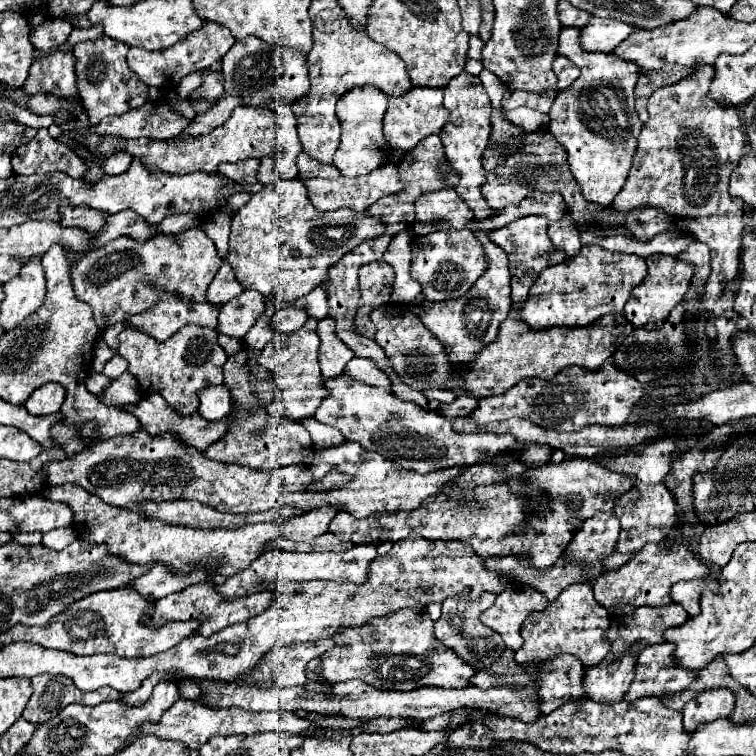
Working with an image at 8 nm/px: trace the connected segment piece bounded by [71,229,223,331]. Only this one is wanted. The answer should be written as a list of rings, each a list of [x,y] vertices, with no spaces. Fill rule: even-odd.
[[[189,229],[183,233],[183,239],[171,239],[167,233],[147,239],[147,243],[135,243],[135,239],[115,239],[115,243],[107,243],[107,247],[99,247],[75,261],[77,263],[71,271],[73,291],[79,299],[93,307],[93,317],[101,331],[125,321],[129,313],[149,309],[155,301],[155,291],[167,291],[183,299],[203,303],[209,283],[223,265],[215,243],[203,229]]]

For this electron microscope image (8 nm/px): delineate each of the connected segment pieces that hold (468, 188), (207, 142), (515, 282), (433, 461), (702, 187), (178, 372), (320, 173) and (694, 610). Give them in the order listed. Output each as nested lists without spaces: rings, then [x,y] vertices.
[[[455,111],[455,117],[445,123],[439,137],[443,139],[443,147],[445,147],[449,165],[459,175],[459,183],[455,187],[457,195],[473,209],[475,219],[491,219],[493,211],[491,211],[491,207],[487,207],[487,201],[481,195],[483,181],[487,181],[487,171],[483,169],[483,151],[489,145],[491,121],[485,121],[485,119],[483,121],[465,121],[465,119],[459,119],[459,111]]]
[[[241,105],[237,107],[231,117],[215,127],[211,133],[201,135],[201,137],[179,137],[179,139],[115,139],[111,135],[103,137],[103,141],[97,145],[101,155],[113,155],[117,151],[125,151],[135,159],[141,159],[143,165],[149,171],[161,171],[169,175],[185,175],[193,171],[203,171],[203,173],[217,173],[219,163],[229,161],[237,163],[249,157],[265,157],[275,149],[277,145],[277,117],[275,111],[271,109],[259,109],[259,107],[247,107]]]
[[[523,217],[519,221],[513,221],[501,229],[491,231],[491,241],[497,243],[509,257],[509,271],[511,271],[511,315],[519,319],[519,311],[523,303],[529,299],[529,289],[539,279],[539,273],[549,265],[549,255],[553,251],[553,243],[547,235],[547,221],[535,219],[535,217]]]
[[[339,375],[335,379],[325,379],[323,387],[327,387],[329,397],[323,399],[321,407],[315,413],[319,423],[337,427],[347,441],[357,441],[369,451],[377,451],[383,457],[403,465],[405,469],[413,469],[417,473],[431,473],[447,467],[469,467],[471,463],[479,463],[487,457],[499,453],[517,453],[523,463],[529,467],[539,467],[549,463],[551,447],[537,443],[517,443],[513,435],[495,435],[495,433],[455,433],[451,421],[437,415],[437,411],[427,411],[415,403],[401,401],[389,391],[363,385],[349,375]]]
[[[695,63],[695,69],[691,75],[685,79],[677,81],[675,85],[667,85],[663,89],[657,89],[649,97],[649,121],[643,125],[643,131],[639,135],[639,147],[633,157],[633,165],[627,177],[627,183],[615,197],[615,207],[621,211],[633,209],[633,207],[645,207],[653,205],[667,215],[675,217],[711,217],[719,215],[719,223],[715,223],[715,231],[711,235],[697,235],[699,241],[707,243],[711,249],[711,275],[707,279],[707,293],[705,293],[705,307],[709,313],[709,325],[707,325],[707,335],[717,341],[719,357],[723,359],[725,369],[733,363],[733,351],[731,351],[731,333],[737,329],[737,313],[733,311],[733,299],[735,293],[731,291],[733,277],[739,273],[739,249],[741,249],[741,231],[743,231],[743,201],[741,199],[731,199],[729,195],[729,177],[731,171],[737,167],[739,159],[743,157],[745,151],[745,131],[743,123],[739,117],[737,107],[721,107],[709,97],[709,87],[711,79],[715,77],[715,67],[707,63]]]
[[[185,325],[167,341],[155,341],[137,329],[119,333],[117,353],[129,363],[129,373],[139,381],[141,395],[159,393],[175,413],[193,415],[199,407],[199,391],[223,383],[223,363],[227,353],[217,343],[217,333],[199,325]]]
[[[303,153],[297,157],[297,167],[299,168],[298,177],[303,181],[306,188],[307,183],[313,181],[313,179],[335,180],[340,175],[335,165],[319,163],[319,161],[315,161],[315,159],[309,159],[309,157],[303,155]]]
[[[707,579],[707,581],[679,581],[671,587],[671,597],[675,603],[683,605],[683,609],[695,617],[699,613],[699,599],[703,591],[707,589],[717,589],[717,581]]]

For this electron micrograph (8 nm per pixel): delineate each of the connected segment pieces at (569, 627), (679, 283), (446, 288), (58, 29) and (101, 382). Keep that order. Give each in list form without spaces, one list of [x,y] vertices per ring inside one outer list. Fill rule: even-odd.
[[[571,585],[555,601],[549,603],[543,611],[533,611],[525,619],[521,627],[521,635],[525,639],[523,647],[515,651],[515,659],[519,665],[535,665],[543,663],[543,659],[551,659],[555,655],[571,653],[579,657],[585,665],[597,665],[605,659],[605,655],[611,651],[611,643],[603,639],[611,625],[611,615],[605,607],[601,607],[595,597],[593,589],[589,585]]]
[[[649,255],[647,267],[649,267],[647,281],[641,281],[639,293],[631,293],[631,299],[625,305],[625,317],[635,327],[645,325],[645,327],[653,329],[653,327],[659,327],[663,323],[663,319],[667,319],[669,311],[685,297],[695,267],[673,255]],[[633,297],[635,297],[635,301],[633,301]]]
[[[451,227],[417,236],[413,241],[411,277],[421,283],[423,295],[431,301],[447,301],[465,295],[469,287],[483,275],[485,269],[487,269],[485,253],[471,229]]]
[[[49,17],[41,27],[31,29],[31,43],[41,51],[53,51],[57,45],[67,41],[71,29],[73,27],[67,21]]]
[[[91,371],[91,373],[87,375],[87,389],[89,389],[93,395],[103,393],[103,389],[105,389],[109,383],[111,383],[111,379],[105,377],[103,373],[95,373],[95,371]]]

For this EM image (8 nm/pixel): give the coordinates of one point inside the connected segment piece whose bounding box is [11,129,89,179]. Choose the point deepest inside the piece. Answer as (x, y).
(43, 154)

